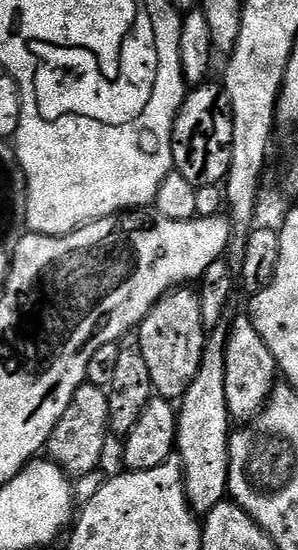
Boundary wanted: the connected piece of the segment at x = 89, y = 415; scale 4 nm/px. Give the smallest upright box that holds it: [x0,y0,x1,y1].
[46,382,110,478]

